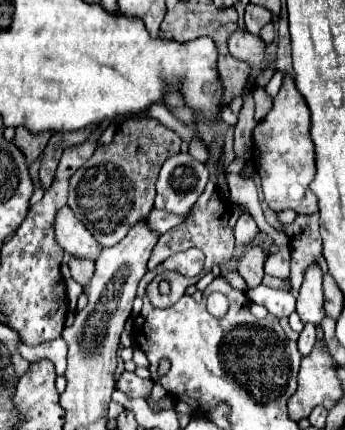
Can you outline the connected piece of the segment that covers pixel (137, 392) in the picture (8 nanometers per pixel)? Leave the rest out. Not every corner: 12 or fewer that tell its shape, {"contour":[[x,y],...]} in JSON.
{"contour":[[127,371],[117,389],[131,399],[145,397],[153,387],[151,379],[141,379]]}

